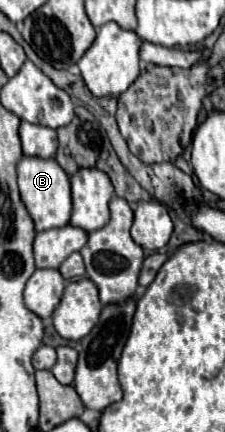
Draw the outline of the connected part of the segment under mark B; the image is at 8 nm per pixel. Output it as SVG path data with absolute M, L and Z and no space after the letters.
M22 157L18 161L18 189L22 203L26 205L36 231L46 231L54 227L64 227L70 223L72 199L70 199L70 179L64 169L56 163L56 159L40 159L40 157Z

